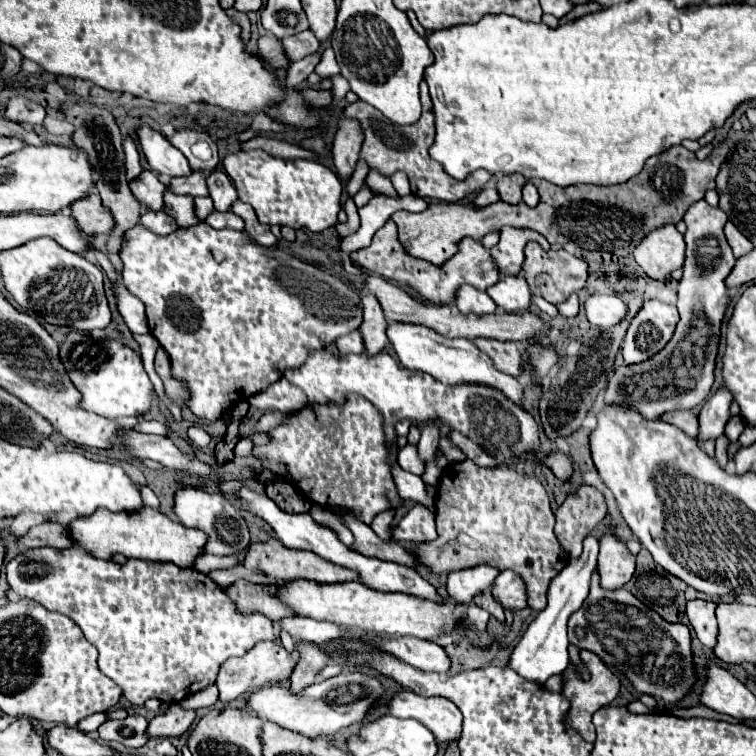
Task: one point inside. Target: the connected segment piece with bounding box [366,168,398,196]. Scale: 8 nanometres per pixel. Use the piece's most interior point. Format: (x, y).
(376, 180)

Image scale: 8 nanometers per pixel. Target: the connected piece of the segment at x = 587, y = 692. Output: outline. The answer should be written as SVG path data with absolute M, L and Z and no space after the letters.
M582 650L580 654L582 654L582 662L584 662L584 664L588 666L588 670L590 670L590 680L588 680L588 682L580 680L578 674L576 674L576 670L570 666L570 668L564 672L566 680L564 680L564 690L562 690L562 694L568 696L568 700L570 700L570 704L572 704L572 706L570 706L570 712L568 712L568 724L570 724L574 730L578 730L584 740L594 742L594 740L596 740L596 728L594 728L594 724L592 724L592 714L594 714L598 708L610 704L610 702L618 696L618 692L620 692L620 680L618 680L618 676L612 674L612 670L610 670L594 652Z

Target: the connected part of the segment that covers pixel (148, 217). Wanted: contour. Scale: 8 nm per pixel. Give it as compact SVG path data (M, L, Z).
M148 210L148 212L140 218L140 222L142 222L148 230L152 230L154 234L158 234L158 236L168 236L170 232L178 230L178 224L176 224L170 216L166 216L166 212L162 212L162 210L158 210L158 212Z

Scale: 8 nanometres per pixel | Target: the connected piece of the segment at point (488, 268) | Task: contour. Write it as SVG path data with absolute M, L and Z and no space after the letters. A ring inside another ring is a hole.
M388 220L372 238L370 248L362 248L354 254L350 254L350 258L360 264L364 270L374 272L386 280L402 280L408 282L414 290L420 292L420 296L424 300L430 300L434 304L450 304L454 302L454 294L456 288L462 284L470 284L478 290L486 290L488 286L498 282L498 264L492 260L490 250L486 250L480 242L474 242L472 238L464 238L458 244L458 252L442 266L436 268L428 262L416 260L412 256L406 254L406 250L402 248L402 244L398 242L398 234L396 234L396 224L392 224L392 220Z

